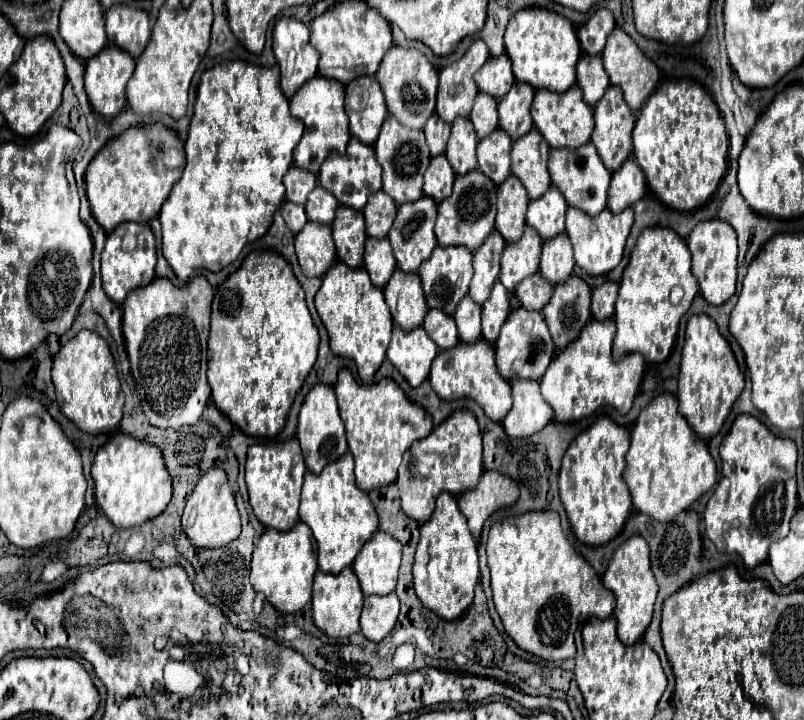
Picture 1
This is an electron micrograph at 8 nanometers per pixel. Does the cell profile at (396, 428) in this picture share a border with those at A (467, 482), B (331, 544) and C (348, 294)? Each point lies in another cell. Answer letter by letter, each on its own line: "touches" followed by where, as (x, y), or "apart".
A: touches (407, 451)
B: touches (354, 475)
C: touches (363, 383)

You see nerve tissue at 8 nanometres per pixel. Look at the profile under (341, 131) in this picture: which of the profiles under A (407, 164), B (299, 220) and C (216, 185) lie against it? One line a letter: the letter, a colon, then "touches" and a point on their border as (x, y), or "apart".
A: apart
B: apart
C: touches (303, 129)

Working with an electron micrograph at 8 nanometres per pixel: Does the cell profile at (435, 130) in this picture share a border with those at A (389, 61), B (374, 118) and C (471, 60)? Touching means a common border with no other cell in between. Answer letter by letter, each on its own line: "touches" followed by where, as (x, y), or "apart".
A: touches (428, 119)
B: apart
C: touches (442, 118)

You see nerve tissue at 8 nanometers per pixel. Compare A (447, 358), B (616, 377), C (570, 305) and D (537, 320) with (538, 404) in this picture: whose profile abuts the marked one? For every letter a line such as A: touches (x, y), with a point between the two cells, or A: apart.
A: touches (511, 401)
B: touches (546, 400)
C: apart
D: touches (525, 378)

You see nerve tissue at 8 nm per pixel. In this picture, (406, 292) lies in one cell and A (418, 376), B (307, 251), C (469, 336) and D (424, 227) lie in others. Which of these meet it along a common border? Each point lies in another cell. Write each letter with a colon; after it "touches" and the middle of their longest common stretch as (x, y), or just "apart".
A: touches (407, 330)
B: apart
C: apart
D: touches (406, 271)

